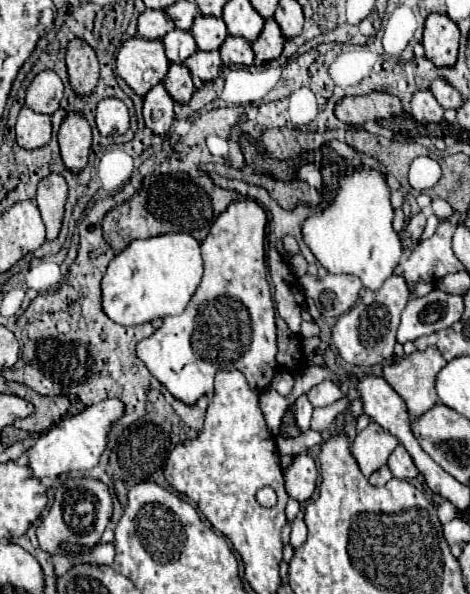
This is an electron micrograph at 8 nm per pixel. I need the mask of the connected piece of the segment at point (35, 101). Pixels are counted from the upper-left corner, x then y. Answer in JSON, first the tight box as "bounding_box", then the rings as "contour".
{"bounding_box":[25,70,63,116],"contour":[[[43,70],[31,80],[27,88],[25,104],[35,112],[51,116],[59,108],[61,98],[63,98],[61,78],[53,70]]]}

